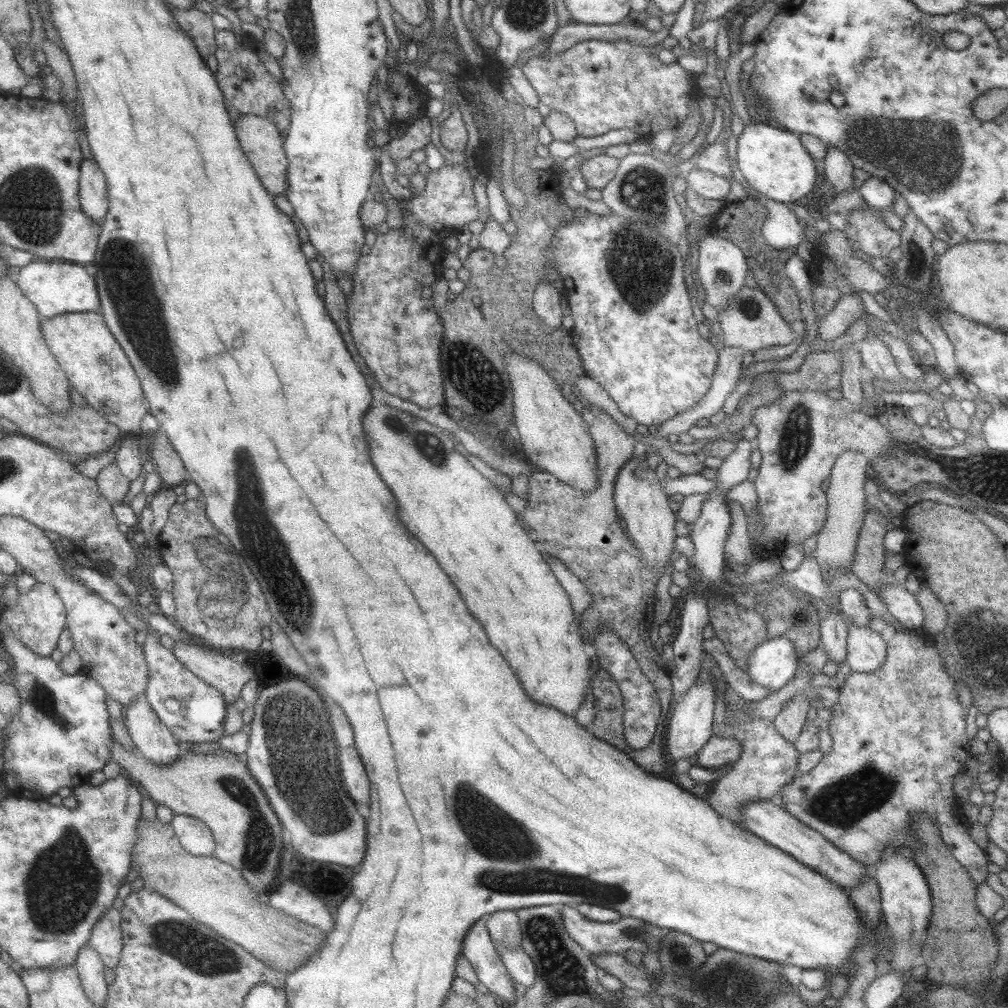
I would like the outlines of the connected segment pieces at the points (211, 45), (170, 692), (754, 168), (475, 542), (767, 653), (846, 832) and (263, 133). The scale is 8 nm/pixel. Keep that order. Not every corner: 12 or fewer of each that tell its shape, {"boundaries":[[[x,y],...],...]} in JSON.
{"boundaries":[[[167,5],[203,60],[217,49],[212,17]],[[146,624],[146,697],[179,741],[224,737],[224,696]],[[746,125],[732,151],[746,182],[788,204],[816,182],[799,135]],[[384,402],[370,458],[534,702],[596,670],[546,554],[436,425]],[[771,637],[749,656],[752,682],[778,692],[799,656],[786,637]],[[933,637],[851,671],[832,750],[775,800],[871,867],[930,817],[977,886],[972,756]],[[241,113],[237,140],[264,188],[285,196],[288,159],[271,120]]]}

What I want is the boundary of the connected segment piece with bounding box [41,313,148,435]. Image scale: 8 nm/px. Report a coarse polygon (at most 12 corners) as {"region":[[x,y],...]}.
{"region":[[101,313],[42,318],[70,384],[122,435],[148,412]]}

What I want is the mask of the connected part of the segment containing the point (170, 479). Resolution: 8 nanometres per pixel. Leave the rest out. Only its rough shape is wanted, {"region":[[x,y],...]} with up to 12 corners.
{"region":[[159,428],[152,450],[165,486],[190,483],[190,475],[166,433]]}

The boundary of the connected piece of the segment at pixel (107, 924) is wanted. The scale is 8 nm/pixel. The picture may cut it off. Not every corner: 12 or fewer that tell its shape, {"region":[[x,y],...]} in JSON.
{"region":[[114,907],[92,927],[88,945],[105,967],[123,949],[122,915]]}

